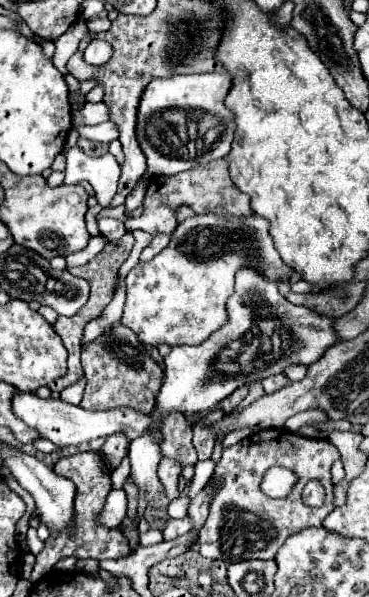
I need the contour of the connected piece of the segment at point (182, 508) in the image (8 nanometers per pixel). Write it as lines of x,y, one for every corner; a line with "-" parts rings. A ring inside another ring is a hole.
181,494
177,500
173,500
169,504
169,516
171,518
185,518
187,516
187,506
189,506
189,498
187,498
187,494

